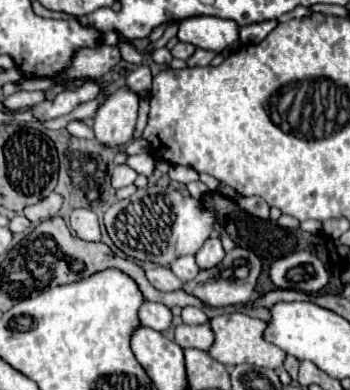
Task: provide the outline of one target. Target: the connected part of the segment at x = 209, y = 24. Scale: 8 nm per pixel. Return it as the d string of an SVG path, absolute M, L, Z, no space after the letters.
M199 16L181 22L177 38L189 42L197 48L223 52L239 42L239 24L235 20L225 20L217 16Z

